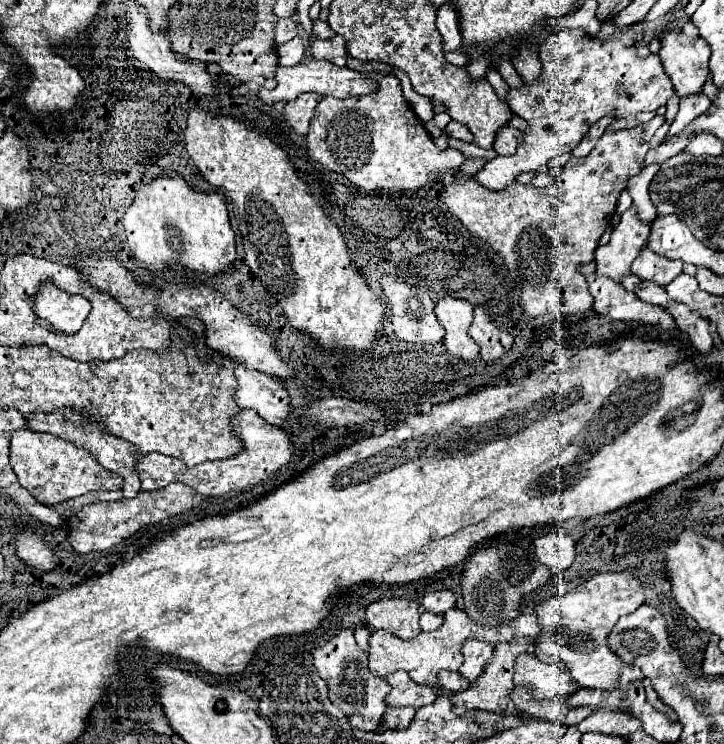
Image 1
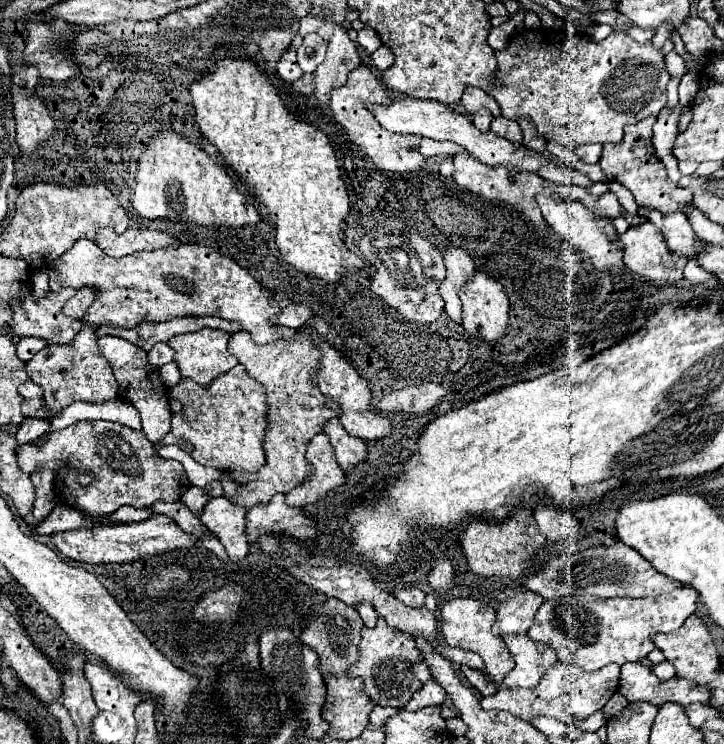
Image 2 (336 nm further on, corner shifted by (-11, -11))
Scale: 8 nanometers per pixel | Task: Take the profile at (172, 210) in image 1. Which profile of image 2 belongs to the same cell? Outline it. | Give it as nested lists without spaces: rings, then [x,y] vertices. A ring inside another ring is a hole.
[[[167,130],[157,132],[139,158],[133,208],[143,220],[163,218],[205,228],[245,228],[259,222],[253,200],[237,190],[219,158],[207,154],[199,144],[191,144]]]

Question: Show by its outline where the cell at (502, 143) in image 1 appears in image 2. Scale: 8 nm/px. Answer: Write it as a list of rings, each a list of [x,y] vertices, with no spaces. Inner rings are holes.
[[[499,116],[491,122],[491,132],[501,136],[501,138],[507,138],[515,146],[523,146],[523,132],[521,132],[521,126],[515,120],[507,120],[507,118]]]

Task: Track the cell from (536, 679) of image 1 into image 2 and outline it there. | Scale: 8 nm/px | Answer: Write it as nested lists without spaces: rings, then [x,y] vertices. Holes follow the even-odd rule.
[[[527,634],[505,636],[503,642],[511,658],[515,660],[515,668],[507,674],[507,688],[533,688],[539,684],[543,674],[557,662],[557,656],[551,648],[543,644],[535,644]]]

